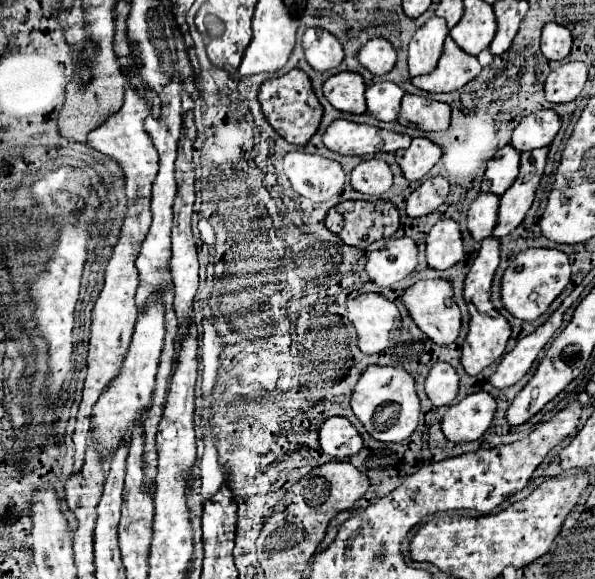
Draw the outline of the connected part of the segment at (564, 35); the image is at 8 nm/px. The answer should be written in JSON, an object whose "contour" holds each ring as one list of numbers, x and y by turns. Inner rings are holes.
{"contour":[[549,22,543,26,543,36,541,36,541,52,549,60,563,60,571,52,573,38,571,32,557,22]]}

